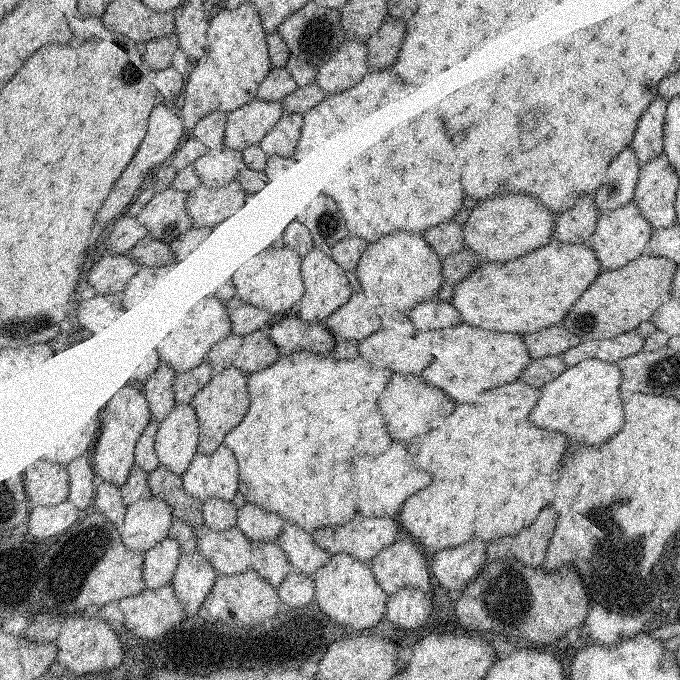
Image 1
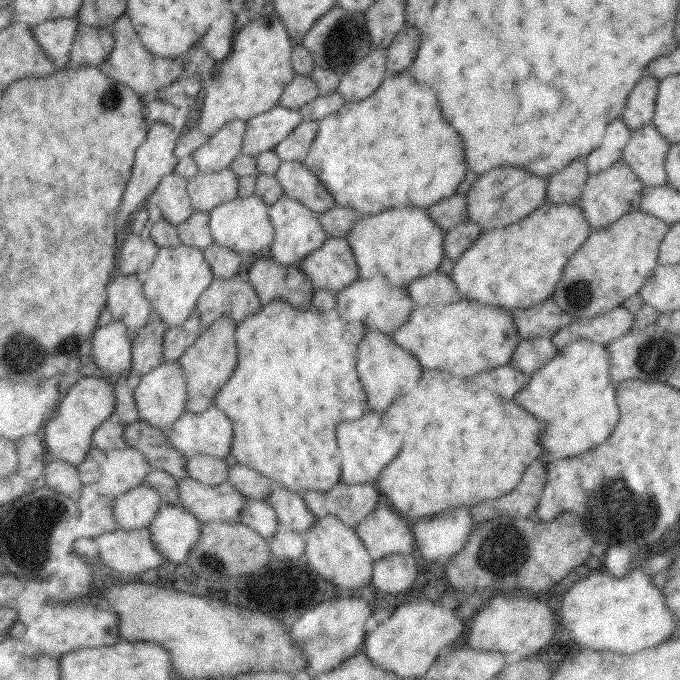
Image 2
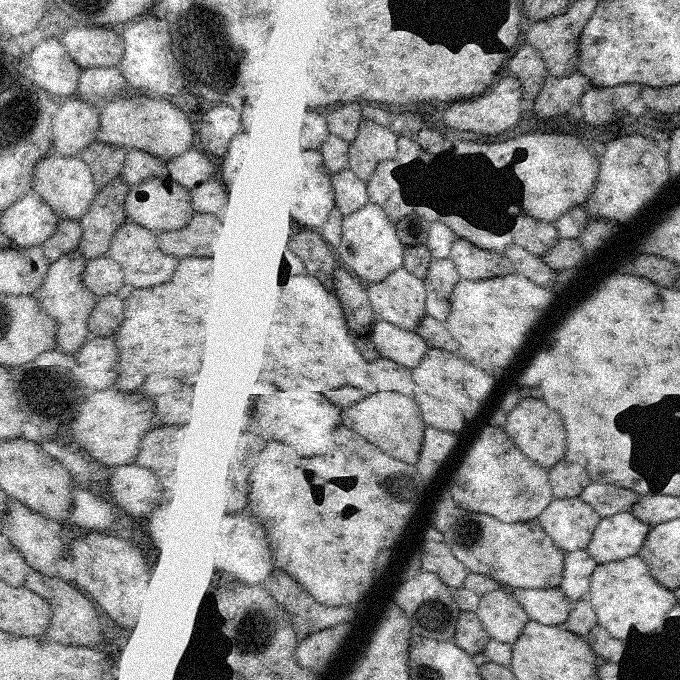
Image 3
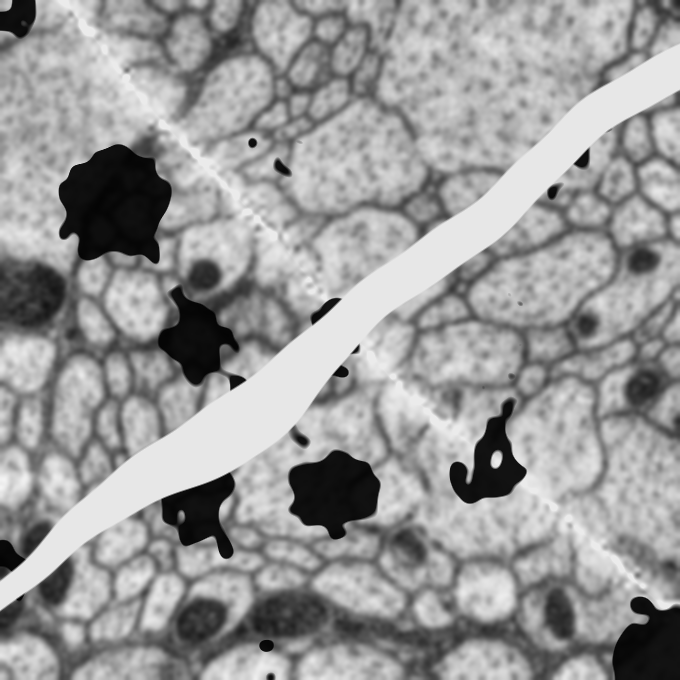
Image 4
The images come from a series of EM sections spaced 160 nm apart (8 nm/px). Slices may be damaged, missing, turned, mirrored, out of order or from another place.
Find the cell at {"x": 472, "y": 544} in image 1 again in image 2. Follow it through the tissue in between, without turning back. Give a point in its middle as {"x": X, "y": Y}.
{"x": 439, "y": 537}

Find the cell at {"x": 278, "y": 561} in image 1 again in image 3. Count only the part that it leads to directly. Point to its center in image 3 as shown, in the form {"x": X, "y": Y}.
{"x": 63, "y": 296}

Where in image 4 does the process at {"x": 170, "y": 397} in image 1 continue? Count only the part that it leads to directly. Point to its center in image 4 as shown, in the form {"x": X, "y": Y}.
{"x": 118, "y": 370}

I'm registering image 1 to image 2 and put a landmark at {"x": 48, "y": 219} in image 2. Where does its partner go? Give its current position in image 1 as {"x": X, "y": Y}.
{"x": 33, "y": 198}

